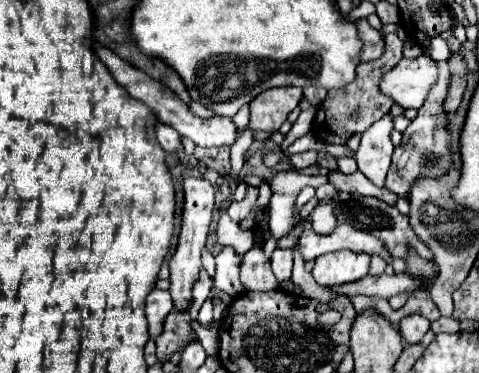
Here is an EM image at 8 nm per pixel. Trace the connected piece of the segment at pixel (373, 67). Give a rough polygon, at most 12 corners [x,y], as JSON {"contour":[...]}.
{"contour":[[396,33],[384,55],[360,63],[356,79],[328,91],[312,133],[346,145],[394,105],[378,91],[380,73],[402,59]]}

